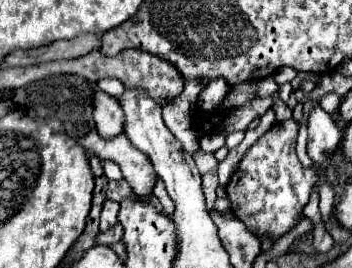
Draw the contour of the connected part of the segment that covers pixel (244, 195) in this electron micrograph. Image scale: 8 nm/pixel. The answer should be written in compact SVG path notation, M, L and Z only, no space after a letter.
M293 119L275 123L265 135L257 139L257 143L247 149L225 187L231 201L231 213L241 219L245 227L249 227L249 231L253 231L257 237L269 233L275 241L287 233L299 219L303 207L309 201L311 189L317 183L317 173L303 167L295 153L297 131L299 125Z

